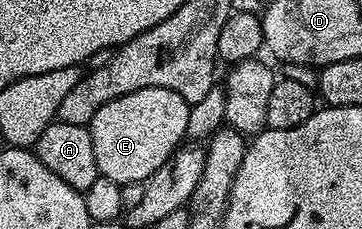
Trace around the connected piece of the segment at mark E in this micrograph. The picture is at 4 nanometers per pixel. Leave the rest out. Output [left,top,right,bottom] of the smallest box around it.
[88,87,190,186]

